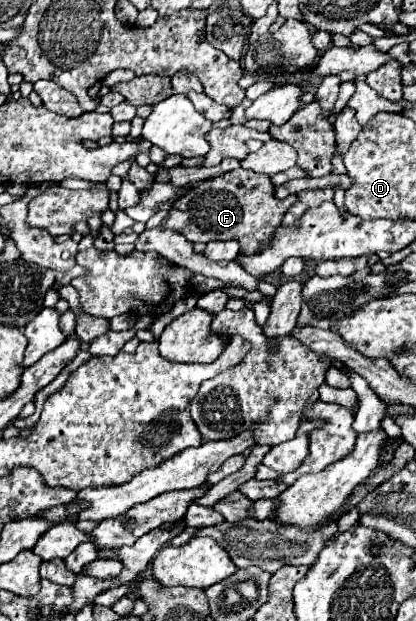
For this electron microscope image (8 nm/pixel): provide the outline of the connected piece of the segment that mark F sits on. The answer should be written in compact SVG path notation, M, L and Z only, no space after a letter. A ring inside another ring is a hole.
M236 169L228 171L220 177L206 179L192 187L186 195L182 195L178 201L174 201L172 209L168 211L166 219L162 221L162 229L174 229L180 231L188 241L196 243L210 243L210 241L228 241L228 239L242 239L246 237L248 241L240 241L246 247L240 247L242 255L256 255L262 249L266 249L272 239L276 229L280 227L286 211L298 201L296 195L290 195L286 199L276 197L276 187L270 181L268 175L256 173L256 171L246 171L246 169ZM258 241L260 247L250 247L248 243Z

